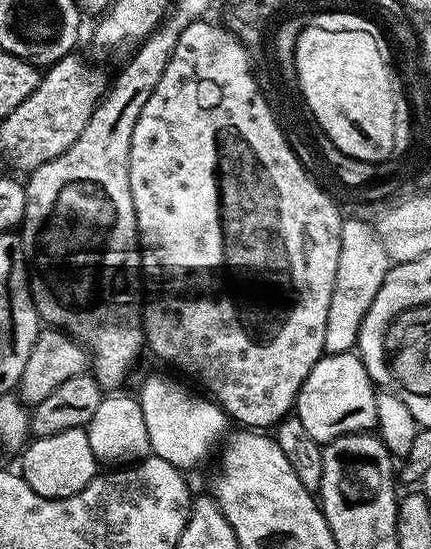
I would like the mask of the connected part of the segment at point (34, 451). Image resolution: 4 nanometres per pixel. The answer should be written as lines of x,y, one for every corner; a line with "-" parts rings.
86,428
63,429
63,433
51,433
34,438
20,452
21,467
19,474
31,485
39,497
48,499
66,499
79,489
83,489
99,473
99,462
91,451

